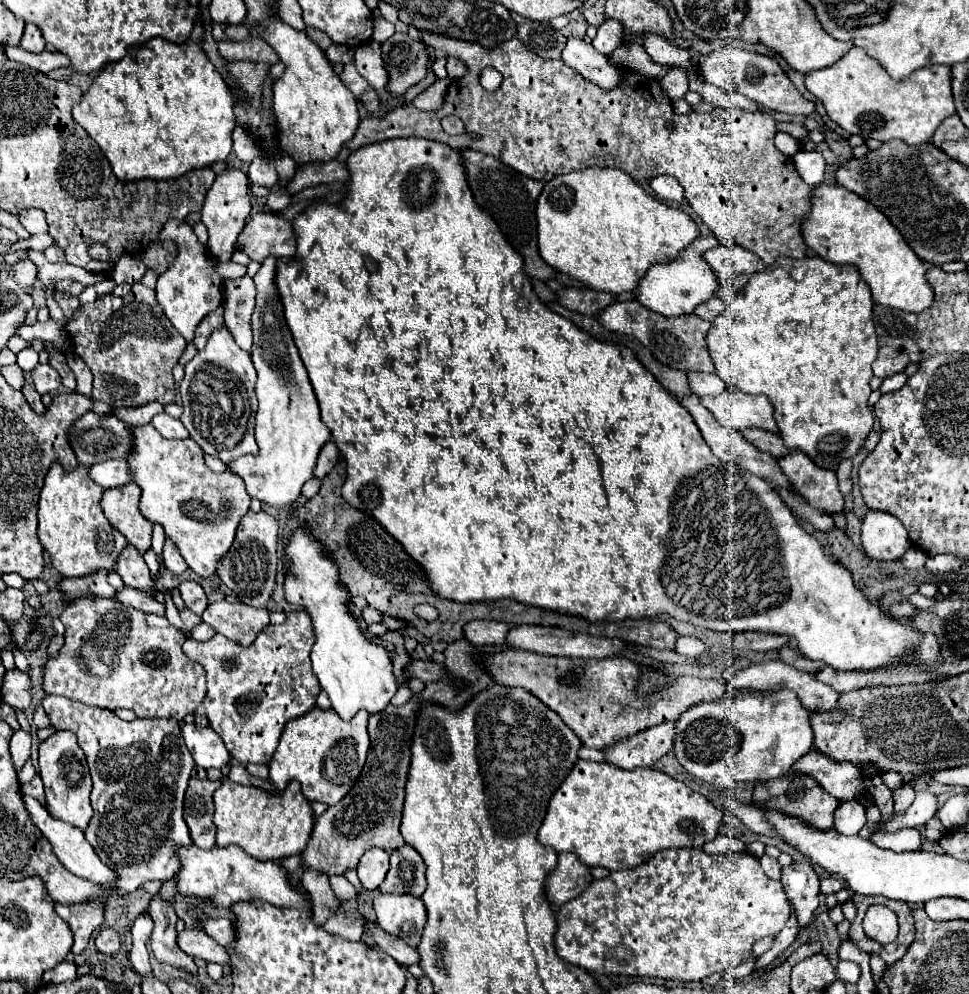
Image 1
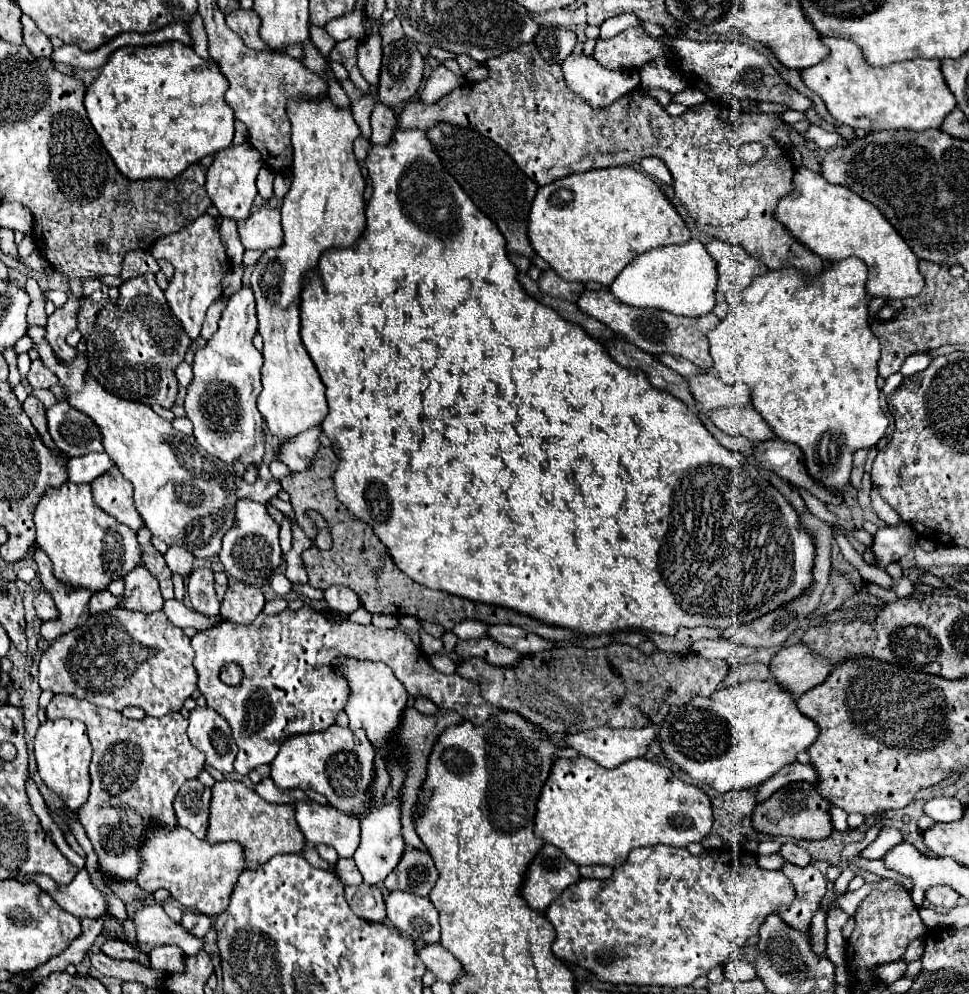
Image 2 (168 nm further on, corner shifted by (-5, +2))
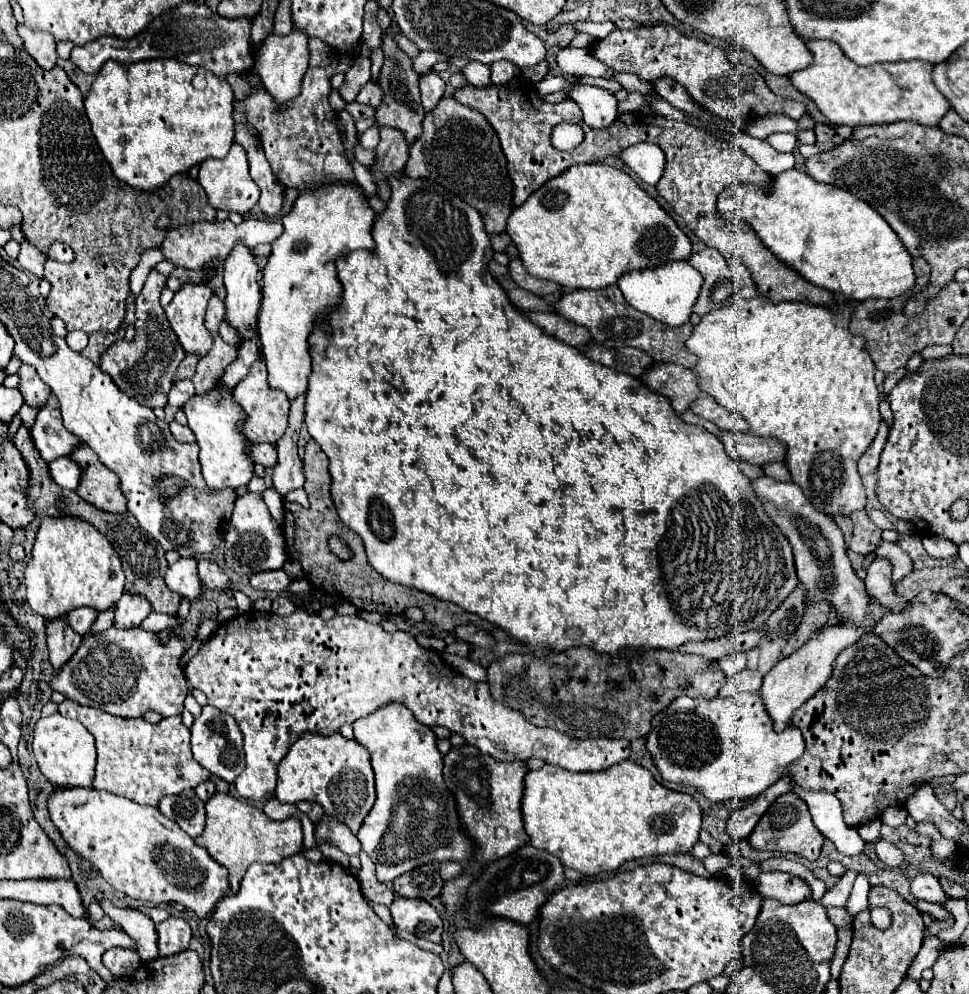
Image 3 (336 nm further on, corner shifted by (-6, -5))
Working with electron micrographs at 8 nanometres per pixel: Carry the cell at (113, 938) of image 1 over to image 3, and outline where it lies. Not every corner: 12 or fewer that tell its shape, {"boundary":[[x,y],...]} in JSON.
{"boundary":[[112,948],[102,962],[114,976],[126,978],[138,970],[134,950]]}

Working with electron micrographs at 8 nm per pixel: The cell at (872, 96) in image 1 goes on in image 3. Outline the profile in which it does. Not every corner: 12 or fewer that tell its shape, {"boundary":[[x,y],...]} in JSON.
{"boundary":[[828,40],[790,82],[832,126],[938,126],[932,64],[858,66]]}

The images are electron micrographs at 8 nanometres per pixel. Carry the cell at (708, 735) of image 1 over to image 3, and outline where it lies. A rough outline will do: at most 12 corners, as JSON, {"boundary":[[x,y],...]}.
{"boundary":[[758,694],[680,696],[646,748],[664,780],[754,798],[804,754]]}

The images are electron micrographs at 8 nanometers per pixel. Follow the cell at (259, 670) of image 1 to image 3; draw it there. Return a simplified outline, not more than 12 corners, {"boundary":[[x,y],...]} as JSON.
{"boundary":[[248,610],[186,664],[236,718],[242,798],[302,734],[390,702],[500,762],[598,772],[624,738],[530,724],[410,632]]}

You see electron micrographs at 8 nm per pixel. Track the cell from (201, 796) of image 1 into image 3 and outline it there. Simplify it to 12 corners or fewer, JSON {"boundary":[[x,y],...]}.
{"boundary":[[194,790],[166,796],[160,812],[198,838],[204,802]]}

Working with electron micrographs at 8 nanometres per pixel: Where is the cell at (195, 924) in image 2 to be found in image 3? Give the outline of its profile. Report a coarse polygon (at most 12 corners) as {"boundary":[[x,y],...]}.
{"boundary":[[174,916],[156,924],[160,956],[186,950],[192,930]]}

